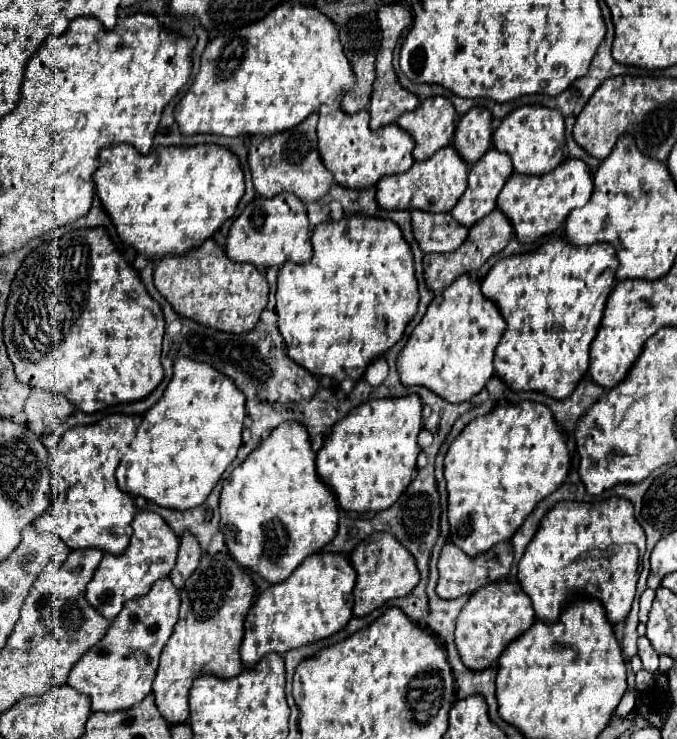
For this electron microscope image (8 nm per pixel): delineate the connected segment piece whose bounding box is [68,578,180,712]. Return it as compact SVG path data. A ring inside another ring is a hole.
M170 578L156 582L144 598L132 598L132 602L126 602L124 610L116 616L116 622L110 624L106 636L92 646L76 666L72 666L68 686L90 696L94 712L116 712L142 702L152 690L160 652L178 622L178 608L180 596Z

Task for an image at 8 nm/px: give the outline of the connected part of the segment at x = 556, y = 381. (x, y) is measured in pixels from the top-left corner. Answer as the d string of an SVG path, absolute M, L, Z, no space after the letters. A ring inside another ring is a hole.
M552 238L526 254L500 258L482 280L484 296L498 304L508 324L494 354L496 376L500 376L512 390L538 390L556 400L566 398L588 370L590 344L598 332L608 294L616 282L618 264L616 248L608 242L574 246L562 238Z

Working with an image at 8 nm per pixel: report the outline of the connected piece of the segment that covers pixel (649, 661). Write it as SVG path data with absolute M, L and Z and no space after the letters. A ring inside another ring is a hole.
M638 638L638 656L642 658L642 664L648 672L658 670L658 654L652 648L652 644L648 642L648 638Z

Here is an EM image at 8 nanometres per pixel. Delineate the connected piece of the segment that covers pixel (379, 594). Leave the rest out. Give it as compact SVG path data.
M372 534L366 542L360 542L356 550L352 550L352 566L358 572L356 586L354 586L354 616L368 616L374 608L382 606L384 602L392 598L400 598L410 594L410 590L418 584L418 568L416 560L408 552L408 548L402 546L402 542L396 542L392 534Z

